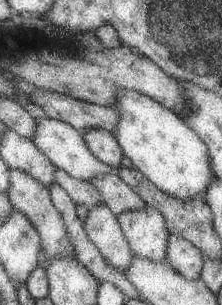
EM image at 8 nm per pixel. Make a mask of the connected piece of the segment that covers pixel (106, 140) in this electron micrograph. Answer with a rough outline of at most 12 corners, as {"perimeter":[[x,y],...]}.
{"perimeter":[[105,129],[80,133],[91,154],[107,166],[121,167],[122,149]]}

